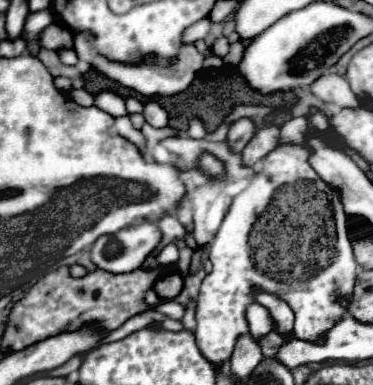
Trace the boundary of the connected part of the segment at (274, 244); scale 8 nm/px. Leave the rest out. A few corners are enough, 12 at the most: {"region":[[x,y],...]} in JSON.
{"region":[[278,145],[232,201],[198,293],[216,369],[274,293],[322,345],[356,261],[338,191]]}

